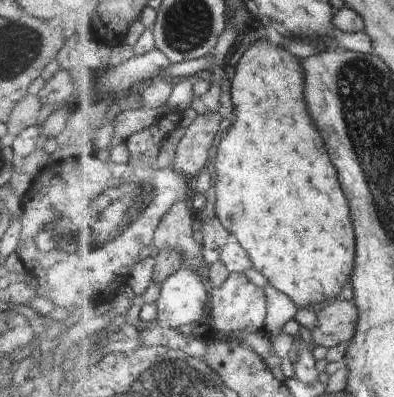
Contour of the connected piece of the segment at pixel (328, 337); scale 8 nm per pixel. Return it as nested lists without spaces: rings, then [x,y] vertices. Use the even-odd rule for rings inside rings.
[[[336,300],[317,313],[312,338],[327,349],[343,342],[352,342],[356,335],[360,312],[355,300]]]

